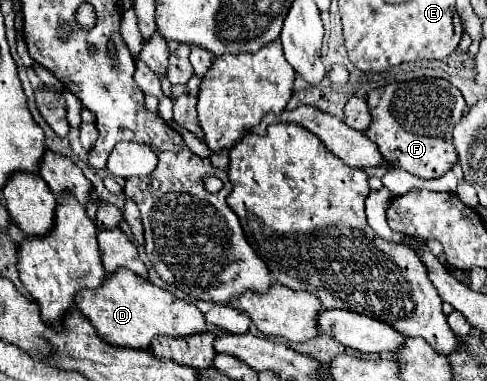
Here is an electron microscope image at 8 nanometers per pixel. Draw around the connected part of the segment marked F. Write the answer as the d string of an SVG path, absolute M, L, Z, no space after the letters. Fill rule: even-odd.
M418 78L374 88L366 96L372 124L366 136L378 146L382 158L392 168L402 168L418 178L430 180L444 176L456 162L458 154L452 142L452 130L462 120L466 102L458 88L442 78Z

